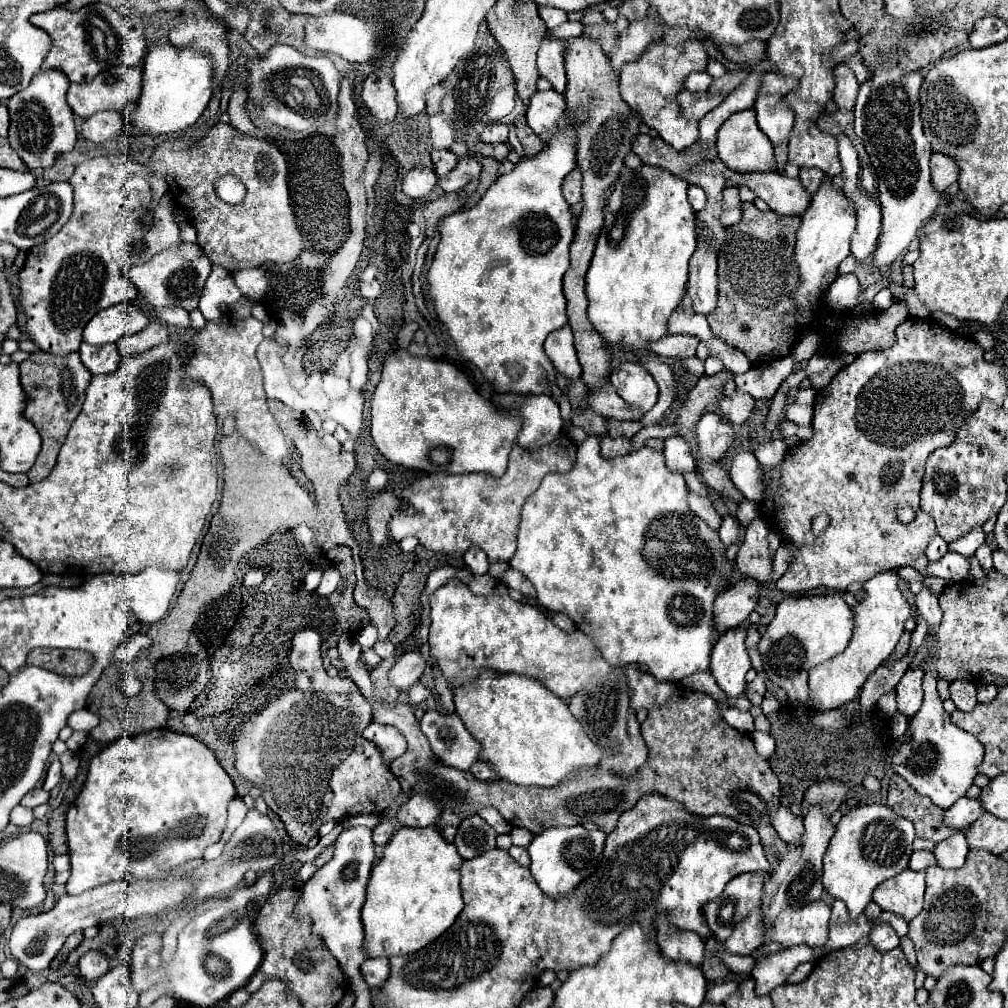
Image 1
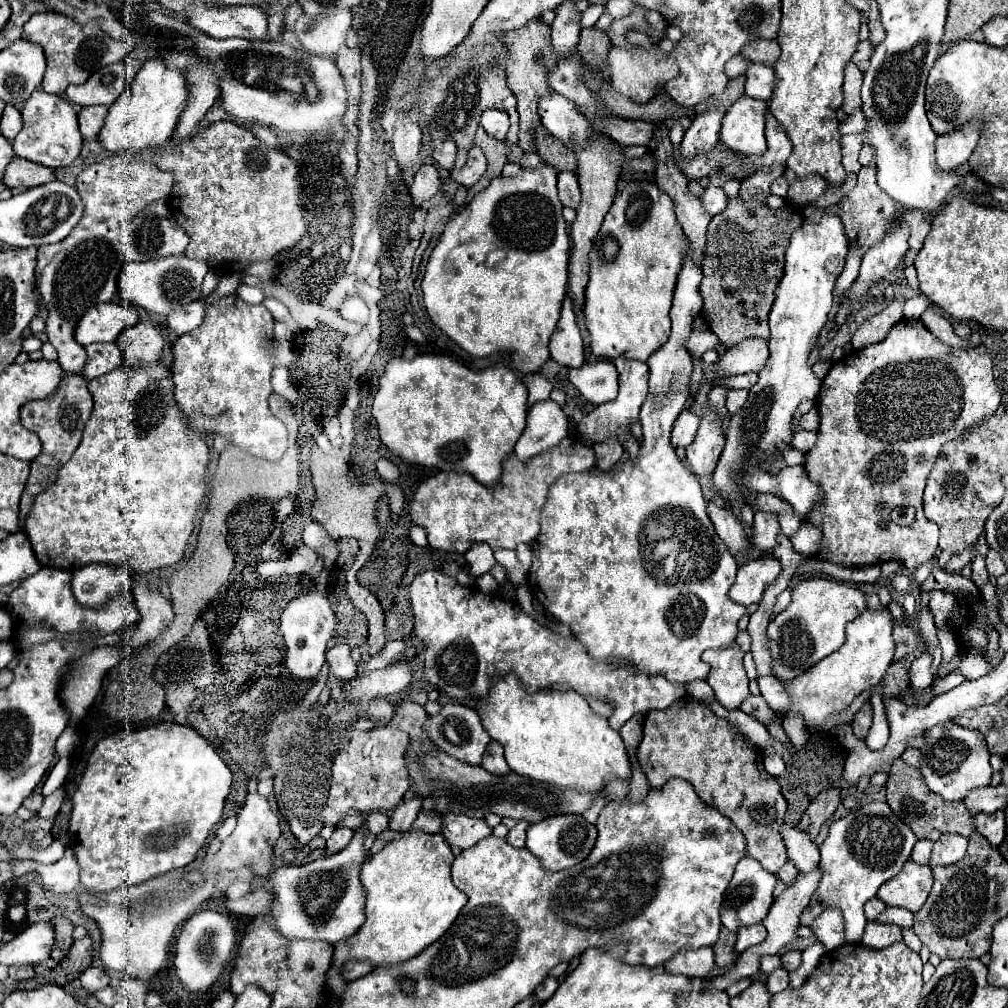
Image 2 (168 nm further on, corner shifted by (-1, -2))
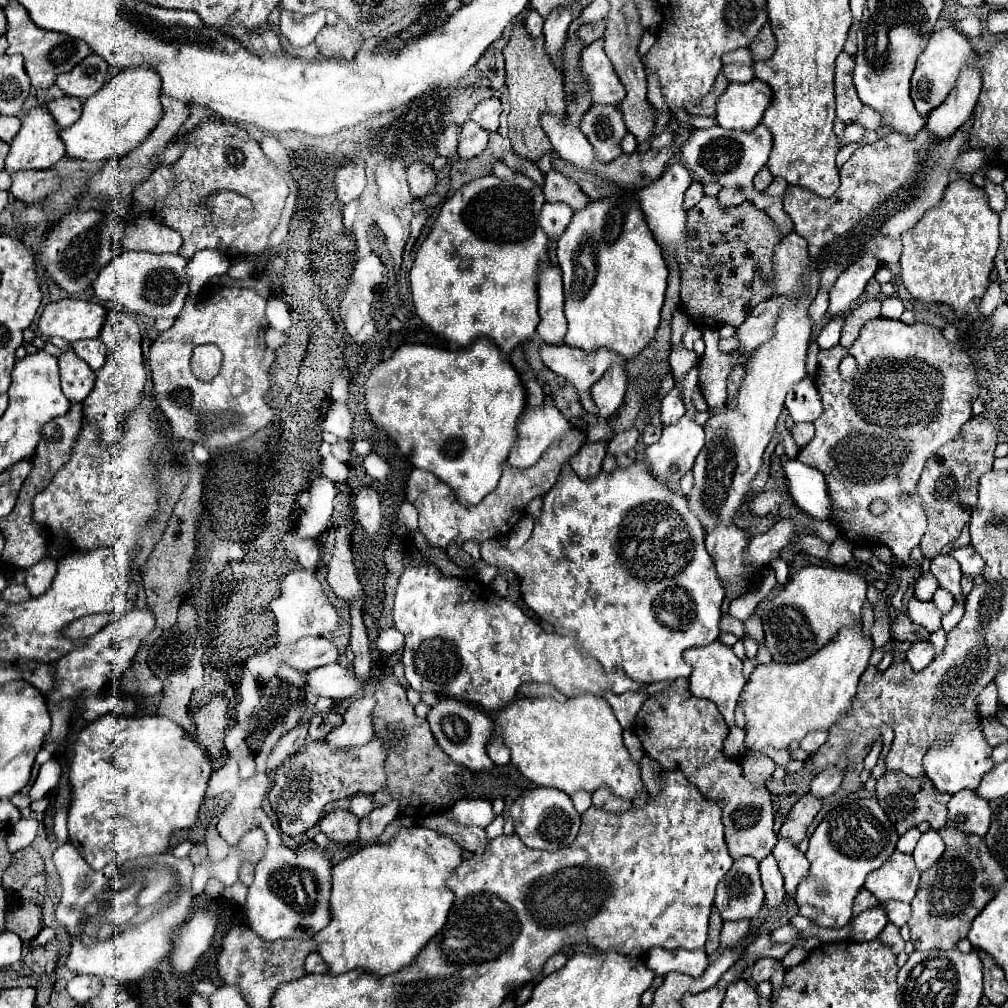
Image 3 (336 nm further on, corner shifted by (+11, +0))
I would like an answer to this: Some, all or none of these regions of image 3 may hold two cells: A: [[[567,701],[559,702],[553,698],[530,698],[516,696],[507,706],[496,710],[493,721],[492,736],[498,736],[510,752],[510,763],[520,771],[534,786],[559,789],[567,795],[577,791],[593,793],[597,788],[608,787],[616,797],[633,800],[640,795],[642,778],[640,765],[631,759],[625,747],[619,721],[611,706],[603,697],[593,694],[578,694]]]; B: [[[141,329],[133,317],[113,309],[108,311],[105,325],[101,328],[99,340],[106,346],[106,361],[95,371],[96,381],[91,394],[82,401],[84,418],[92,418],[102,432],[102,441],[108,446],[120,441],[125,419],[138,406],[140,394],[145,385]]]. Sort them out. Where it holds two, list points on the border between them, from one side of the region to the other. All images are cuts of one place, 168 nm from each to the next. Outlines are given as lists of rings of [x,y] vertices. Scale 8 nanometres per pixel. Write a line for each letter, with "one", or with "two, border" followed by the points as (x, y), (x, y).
A: one
B: one

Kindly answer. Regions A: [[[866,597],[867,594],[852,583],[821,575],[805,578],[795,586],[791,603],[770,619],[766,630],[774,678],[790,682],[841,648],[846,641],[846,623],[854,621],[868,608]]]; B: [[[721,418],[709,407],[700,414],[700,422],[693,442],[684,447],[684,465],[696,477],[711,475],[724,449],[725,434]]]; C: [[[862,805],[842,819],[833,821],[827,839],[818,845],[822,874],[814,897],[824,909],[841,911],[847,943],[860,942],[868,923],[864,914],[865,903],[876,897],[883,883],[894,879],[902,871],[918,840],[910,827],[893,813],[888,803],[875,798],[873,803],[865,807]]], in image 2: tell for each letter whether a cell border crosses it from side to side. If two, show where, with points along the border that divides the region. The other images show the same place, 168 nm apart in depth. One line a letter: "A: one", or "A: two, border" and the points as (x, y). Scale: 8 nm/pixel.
A: one
B: one
C: one

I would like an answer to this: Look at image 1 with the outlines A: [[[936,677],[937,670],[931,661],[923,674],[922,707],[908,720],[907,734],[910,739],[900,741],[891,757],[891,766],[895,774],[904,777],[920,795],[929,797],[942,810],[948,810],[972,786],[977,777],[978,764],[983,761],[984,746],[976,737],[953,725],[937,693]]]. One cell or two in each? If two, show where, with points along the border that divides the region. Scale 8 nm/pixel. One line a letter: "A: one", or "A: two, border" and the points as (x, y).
A: one

